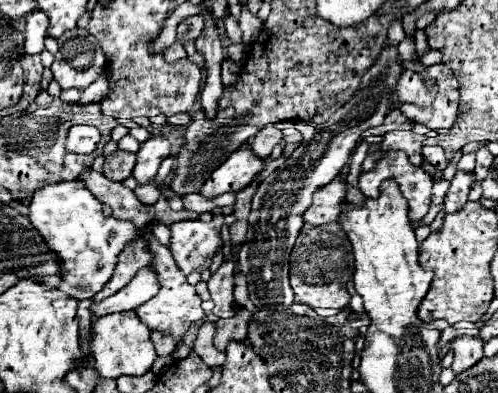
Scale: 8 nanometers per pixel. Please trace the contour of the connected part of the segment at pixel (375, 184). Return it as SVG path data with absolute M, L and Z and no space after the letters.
M387 152L373 170L359 176L359 190L367 198L379 198L379 186L387 178L399 184L403 198L409 202L409 220L421 220L431 206L431 176L421 166L413 166L405 152Z

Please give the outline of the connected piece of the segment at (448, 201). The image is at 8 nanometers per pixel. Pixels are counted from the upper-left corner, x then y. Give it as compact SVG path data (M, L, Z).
M457 172L455 174L455 178L451 182L451 188L445 196L445 212L455 212L467 202L467 194L469 194L469 188L471 188L473 182L475 182L473 174L467 174L467 172Z

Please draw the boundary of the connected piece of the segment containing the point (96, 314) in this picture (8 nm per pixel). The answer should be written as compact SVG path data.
M147 266L141 272L137 272L137 276L125 288L115 292L113 296L109 296L101 302L91 302L89 312L93 318L101 318L101 316L107 316L113 312L135 310L145 300L153 298L157 290L159 290L157 276L153 276L153 272L149 272L149 266Z

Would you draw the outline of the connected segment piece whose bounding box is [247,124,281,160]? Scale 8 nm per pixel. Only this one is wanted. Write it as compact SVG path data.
M267 126L265 130L257 132L257 136L251 136L247 140L247 146L251 148L251 152L255 156L259 156L261 160L267 160L271 156L271 150L275 144L281 142L281 130L277 130L275 126Z

